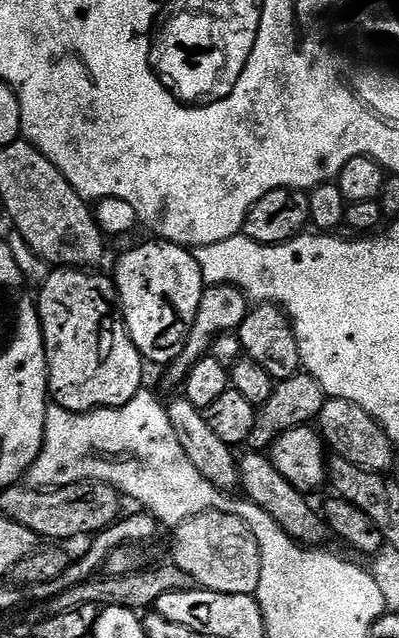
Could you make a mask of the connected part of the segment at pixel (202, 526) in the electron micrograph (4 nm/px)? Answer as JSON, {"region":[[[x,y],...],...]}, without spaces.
{"region":[[[203,513],[175,526],[171,564],[182,567],[197,586],[208,593],[255,594],[262,579],[262,555],[254,535],[240,517],[229,513]]]}

